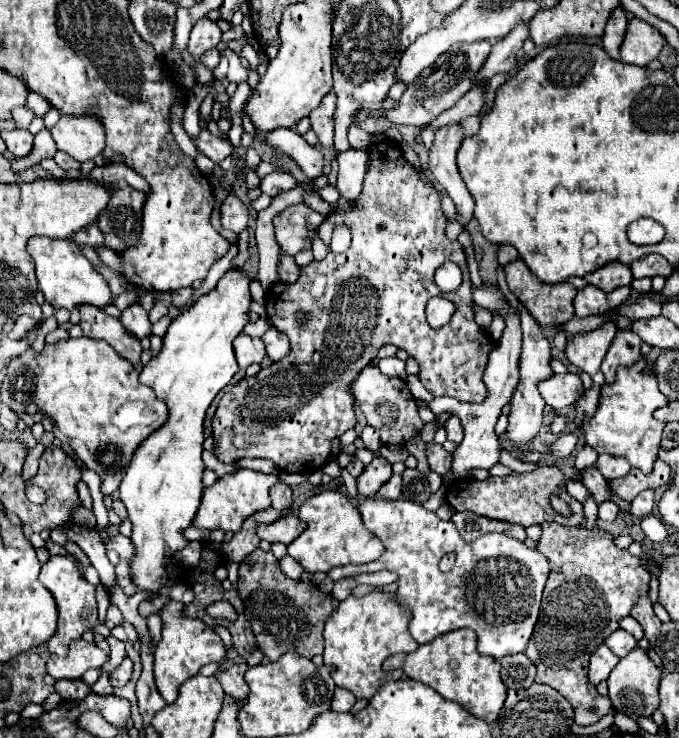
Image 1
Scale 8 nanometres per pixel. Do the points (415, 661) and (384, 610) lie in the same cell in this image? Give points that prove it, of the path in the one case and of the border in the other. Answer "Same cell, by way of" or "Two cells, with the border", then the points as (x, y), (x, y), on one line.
Two cells, with the border (404, 676), (401, 670), (384, 672), (382, 668), (384, 660), (397, 653), (413, 652), (418, 649), (419, 645)

